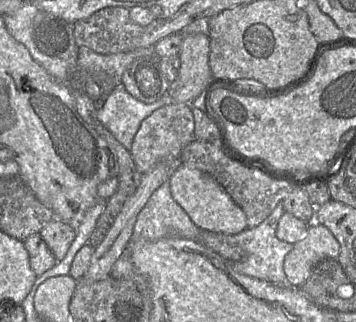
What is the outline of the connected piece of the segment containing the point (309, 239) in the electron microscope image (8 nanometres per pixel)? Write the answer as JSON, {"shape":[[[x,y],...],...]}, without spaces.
{"shape":[[[313,222],[303,238],[294,244],[284,261],[284,272],[291,286],[301,287],[318,263],[336,259],[340,243],[324,225]]]}

